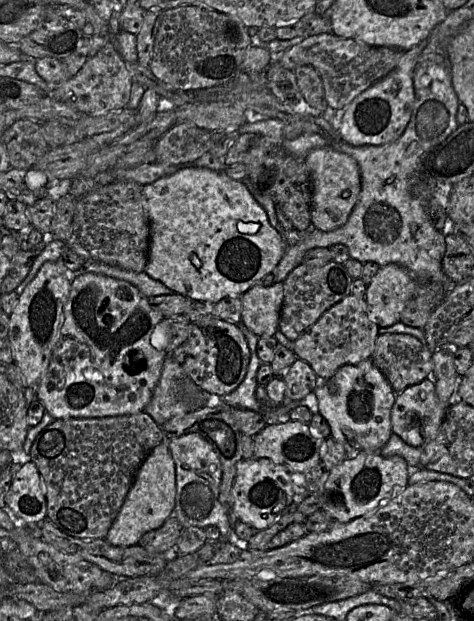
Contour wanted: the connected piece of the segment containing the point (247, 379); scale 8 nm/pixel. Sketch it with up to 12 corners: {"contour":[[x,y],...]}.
{"contour":[[242,321],[250,361],[243,381],[222,396],[230,407],[261,412],[256,375],[258,337]]}

